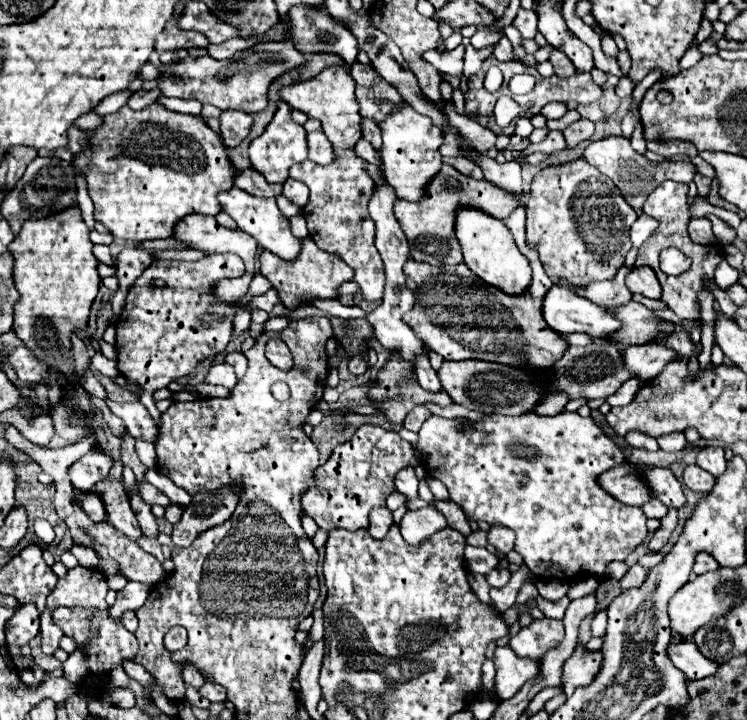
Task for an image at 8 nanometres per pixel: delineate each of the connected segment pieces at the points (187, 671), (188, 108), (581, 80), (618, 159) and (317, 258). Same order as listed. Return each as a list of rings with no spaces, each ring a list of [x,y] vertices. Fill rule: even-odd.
[[[185,664],[183,666],[183,680],[195,688],[201,688],[205,684],[205,678],[201,676],[201,672],[193,666],[193,664]]]
[[[163,94],[157,98],[159,106],[167,106],[169,110],[175,110],[175,112],[191,112],[191,114],[201,114],[201,108],[199,104],[195,104],[195,100],[179,100],[179,98],[165,98]]]
[[[531,70],[531,72],[535,72],[537,86],[531,92],[533,108],[525,110],[527,116],[539,114],[541,108],[549,102],[577,100],[579,104],[591,104],[591,102],[597,102],[603,94],[603,88],[593,82],[591,74],[575,74],[569,80],[561,80],[559,76],[543,78],[537,70]]]
[[[611,136],[611,138],[605,138],[605,140],[599,140],[599,142],[593,142],[587,146],[585,150],[585,158],[597,168],[601,170],[605,176],[609,176],[615,186],[621,190],[623,198],[635,208],[635,210],[641,210],[647,196],[653,192],[653,188],[659,186],[659,182],[663,180],[679,180],[679,182],[691,182],[693,176],[697,174],[697,168],[695,164],[691,162],[661,162],[661,164],[653,164],[651,160],[647,160],[645,156],[637,154],[629,140],[623,138],[623,136]]]
[[[303,238],[303,252],[299,254],[299,260],[293,260],[293,262],[279,260],[279,256],[263,250],[261,274],[277,290],[279,302],[287,310],[297,310],[299,306],[307,306],[315,300],[337,300],[339,298],[339,286],[343,282],[353,280],[351,268],[347,264],[343,264],[343,260],[339,260],[337,256],[331,256],[329,252],[323,252],[321,248],[317,248],[317,244],[311,238]]]

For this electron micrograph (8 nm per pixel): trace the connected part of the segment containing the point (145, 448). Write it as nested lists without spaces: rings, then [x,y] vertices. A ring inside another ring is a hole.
[[[141,440],[137,442],[137,454],[143,460],[143,464],[147,464],[149,468],[153,468],[157,464],[157,456],[155,456],[155,444],[143,444]]]

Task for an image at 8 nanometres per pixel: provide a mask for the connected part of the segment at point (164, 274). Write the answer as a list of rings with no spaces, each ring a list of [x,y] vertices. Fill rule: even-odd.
[[[231,253],[209,254],[199,262],[159,260],[129,288],[125,308],[115,324],[117,368],[129,384],[139,388],[139,400],[149,412],[155,410],[155,390],[191,374],[201,360],[225,352],[233,332],[233,308],[239,302],[213,296],[213,288],[223,278],[239,278],[244,273],[243,260]],[[157,280],[165,282],[165,286],[155,286]]]

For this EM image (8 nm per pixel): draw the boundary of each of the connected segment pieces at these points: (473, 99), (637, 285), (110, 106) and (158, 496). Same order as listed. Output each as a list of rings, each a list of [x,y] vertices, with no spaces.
[[[477,72],[475,76],[471,76],[469,80],[469,90],[467,90],[467,96],[465,96],[465,108],[469,114],[477,114],[477,116],[489,116],[489,128],[495,132],[495,134],[511,134],[513,132],[513,122],[507,126],[507,128],[499,128],[495,124],[495,118],[493,118],[493,106],[497,102],[497,96],[505,90],[509,78],[517,72],[503,72],[505,74],[505,82],[503,82],[503,88],[499,92],[487,92],[483,88],[483,78],[485,78],[485,72]]]
[[[633,268],[633,272],[629,272],[625,284],[633,294],[643,294],[651,300],[661,298],[661,288],[659,288],[659,282],[655,280],[655,272],[651,272],[651,268]]]
[[[124,90],[104,98],[99,106],[93,110],[100,116],[105,116],[118,111],[122,106],[127,104],[129,97],[134,93],[134,91]]]
[[[141,482],[139,484],[139,492],[141,492],[141,496],[143,496],[143,500],[147,502],[147,504],[159,504],[159,506],[163,506],[163,508],[167,508],[167,506],[171,506],[173,502],[167,498],[167,496],[163,496],[163,492],[159,492],[155,486],[151,486],[149,482]]]

